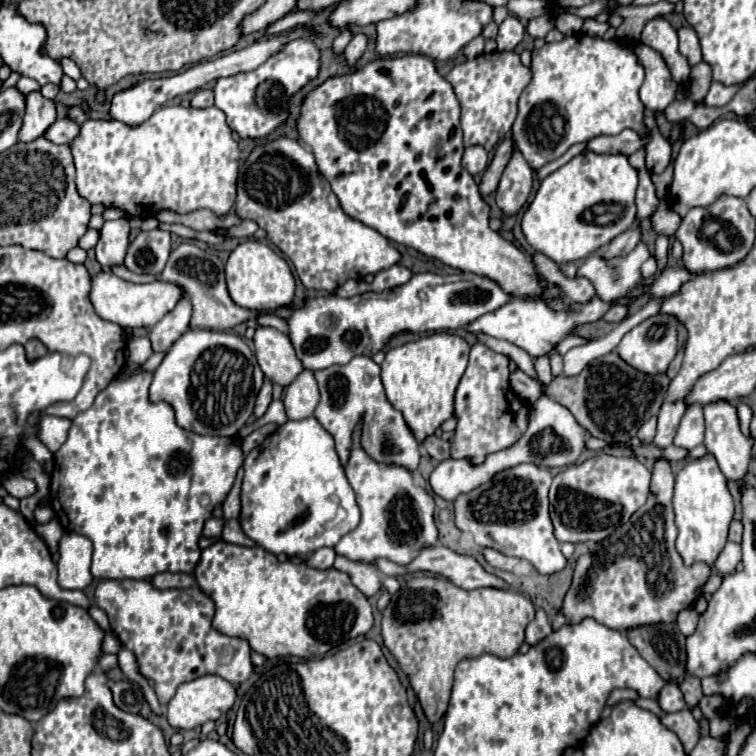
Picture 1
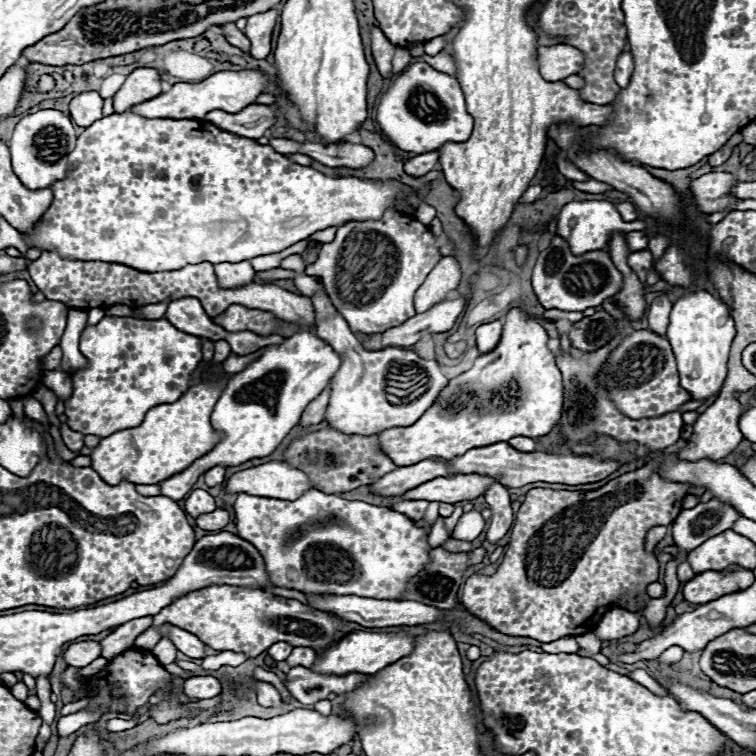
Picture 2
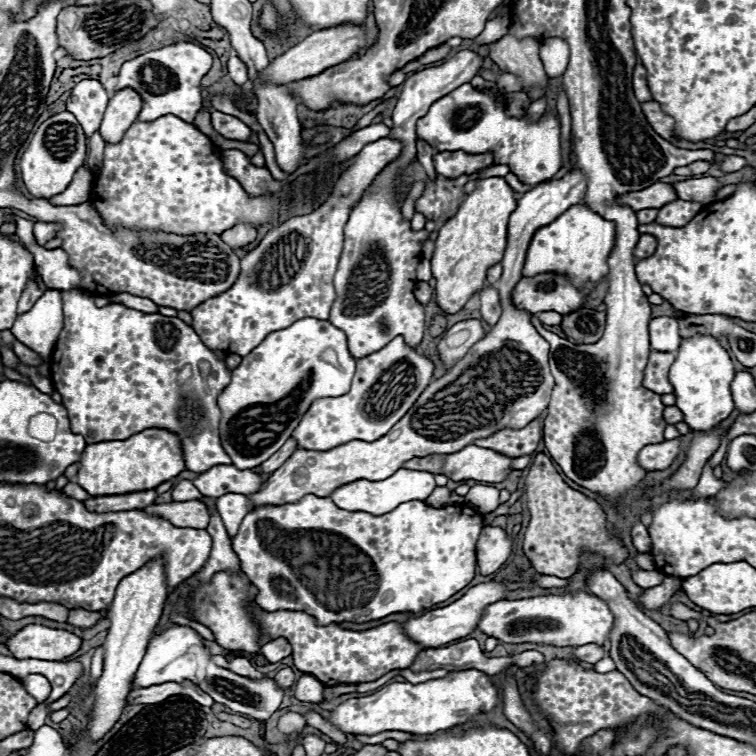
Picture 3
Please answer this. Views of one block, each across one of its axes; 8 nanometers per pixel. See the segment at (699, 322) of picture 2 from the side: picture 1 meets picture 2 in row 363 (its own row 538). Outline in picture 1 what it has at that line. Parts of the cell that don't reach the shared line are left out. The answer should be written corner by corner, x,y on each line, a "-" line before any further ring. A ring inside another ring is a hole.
706,454
704,458
690,462
678,472
674,488
674,512
678,526
676,550
682,556
684,564
686,566
692,566
696,562
714,564
726,546
728,526
734,516
734,504
726,488
726,478
720,472
712,454

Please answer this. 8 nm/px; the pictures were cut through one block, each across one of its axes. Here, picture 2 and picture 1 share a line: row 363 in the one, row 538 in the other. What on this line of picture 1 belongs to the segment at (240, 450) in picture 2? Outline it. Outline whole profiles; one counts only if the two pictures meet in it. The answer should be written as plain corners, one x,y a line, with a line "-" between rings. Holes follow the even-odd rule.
314,416
304,418
304,420
288,420
284,426
280,426
272,436
268,436
260,446
256,446
244,460
244,480
242,480
242,510
240,510
240,526
244,530
246,536
250,536
252,540
256,540
258,546
262,546
264,550
272,552
272,554
290,554
290,556
310,556
312,552
316,552
318,548
324,546
336,546
336,542
356,530
356,526
360,524
360,508
356,506
356,498
354,498
354,490
352,486
348,486
348,478
344,474
344,468
338,460
338,454
334,450
334,438
316,422

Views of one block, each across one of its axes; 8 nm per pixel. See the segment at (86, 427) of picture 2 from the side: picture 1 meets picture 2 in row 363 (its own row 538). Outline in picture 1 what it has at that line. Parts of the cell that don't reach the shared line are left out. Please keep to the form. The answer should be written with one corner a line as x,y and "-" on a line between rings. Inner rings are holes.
140,372
136,376
130,376
128,380
114,380
110,382
94,400
94,404
78,414
72,420
72,428
68,432
68,440
60,446
60,450
54,454
54,470
52,470
52,482
50,482
50,506
64,526
66,532
78,532
84,534
86,538
92,540
94,544
94,554
92,554
92,576
102,580
102,578
134,578
134,580
150,580
152,576
160,572
194,572
198,562
200,562
200,546
198,540
202,536
202,526
204,522
212,516
212,510
216,504
224,502
228,496
238,468
242,466
242,448
232,444
232,438
222,438
222,436
200,436
196,432
188,432
176,424
174,410
166,402
148,402
148,386
152,382
152,374

